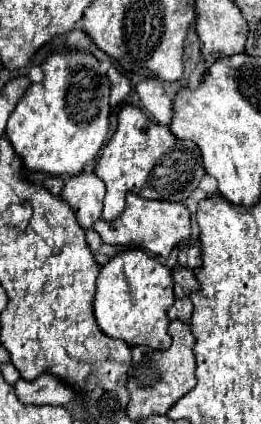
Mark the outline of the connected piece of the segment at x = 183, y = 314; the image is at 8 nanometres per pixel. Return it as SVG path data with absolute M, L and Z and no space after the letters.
M177 297L175 303L169 307L167 315L169 315L169 319L189 321L189 319L191 319L191 309L193 309L193 305L191 305L189 297Z

